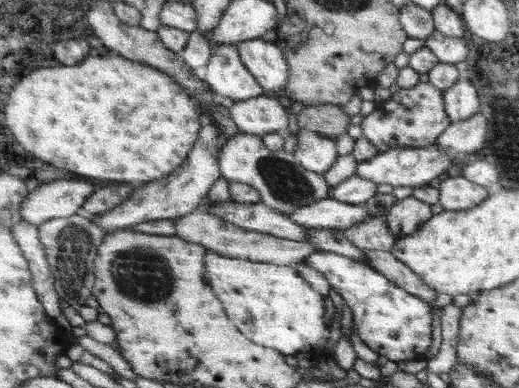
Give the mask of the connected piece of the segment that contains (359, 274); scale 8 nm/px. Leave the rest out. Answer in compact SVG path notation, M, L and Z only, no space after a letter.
M319 248L303 264L321 272L329 286L343 298L343 304L353 314L353 334L357 334L357 338L377 356L395 364L399 360L425 360L423 354L433 342L433 314L429 302L405 292L367 262L337 252Z

